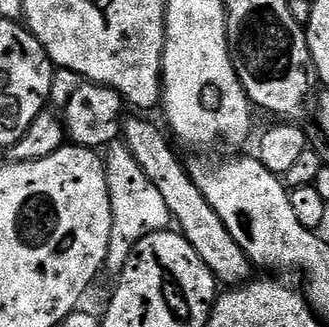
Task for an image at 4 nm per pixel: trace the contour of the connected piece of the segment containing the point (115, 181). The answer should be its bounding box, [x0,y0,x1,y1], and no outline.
[103,138,173,276]

